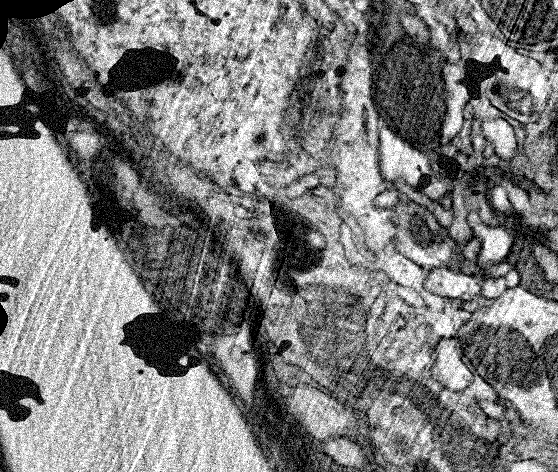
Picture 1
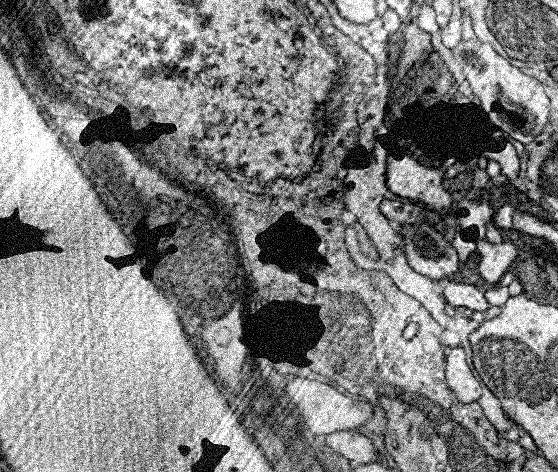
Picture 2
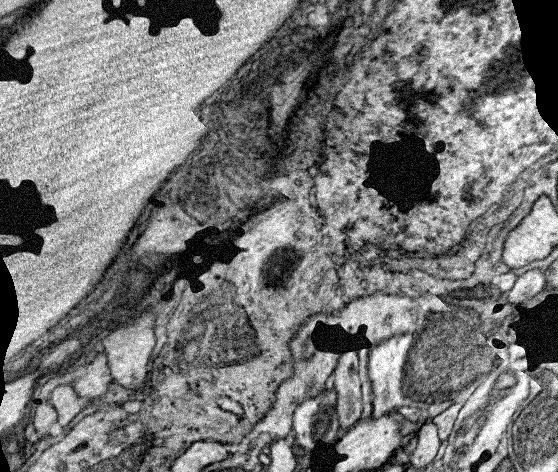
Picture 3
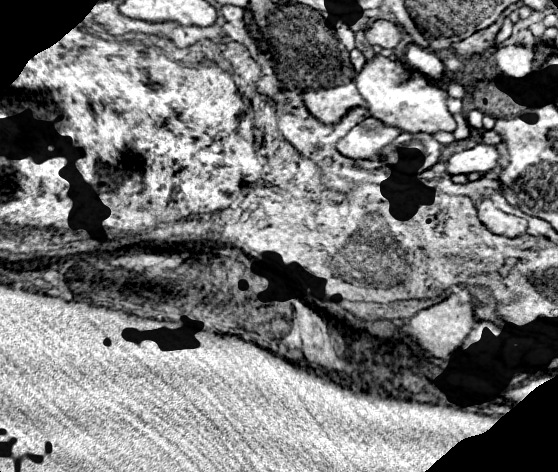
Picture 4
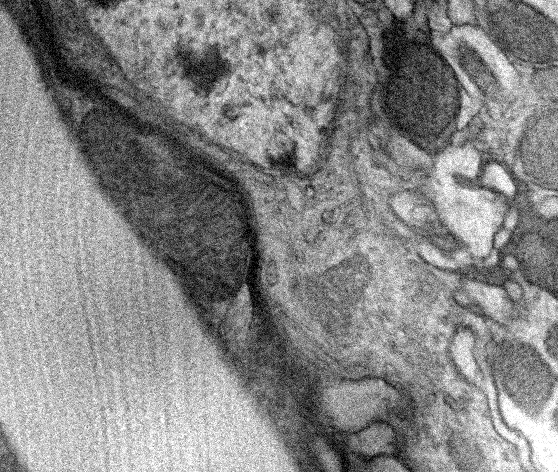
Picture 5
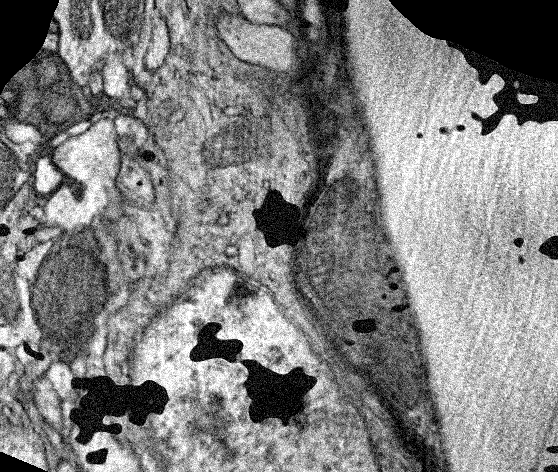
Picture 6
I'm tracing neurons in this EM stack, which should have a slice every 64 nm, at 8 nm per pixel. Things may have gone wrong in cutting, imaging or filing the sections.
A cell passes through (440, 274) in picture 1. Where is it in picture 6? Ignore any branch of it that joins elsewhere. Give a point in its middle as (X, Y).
(115, 73)

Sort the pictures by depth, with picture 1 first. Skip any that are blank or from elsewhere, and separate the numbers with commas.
1, 2, 3, 4, 5, 6

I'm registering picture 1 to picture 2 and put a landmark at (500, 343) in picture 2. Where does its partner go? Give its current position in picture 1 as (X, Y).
(496, 334)

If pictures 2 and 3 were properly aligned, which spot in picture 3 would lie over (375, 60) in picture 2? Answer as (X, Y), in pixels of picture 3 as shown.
(467, 273)

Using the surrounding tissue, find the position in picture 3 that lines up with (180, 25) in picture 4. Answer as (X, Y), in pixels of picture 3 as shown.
(513, 237)

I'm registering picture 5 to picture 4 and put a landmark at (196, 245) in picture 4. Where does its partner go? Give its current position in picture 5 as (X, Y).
(211, 176)

